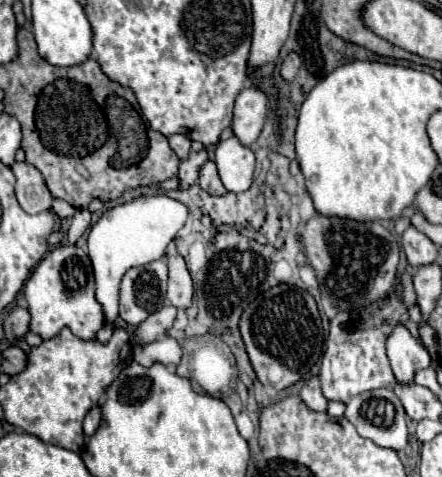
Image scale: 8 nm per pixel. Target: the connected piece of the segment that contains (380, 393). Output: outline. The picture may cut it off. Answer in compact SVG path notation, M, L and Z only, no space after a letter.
M374 389L374 391L366 391L366 393L352 397L346 403L344 417L356 427L360 437L370 439L378 447L402 451L408 443L408 429L406 429L406 421L404 421L406 413L404 413L400 399L396 399L392 389Z

